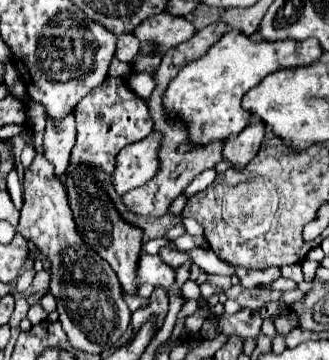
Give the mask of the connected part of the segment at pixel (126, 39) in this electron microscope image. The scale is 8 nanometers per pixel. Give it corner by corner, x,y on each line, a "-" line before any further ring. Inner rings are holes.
123,34
117,38
115,58
121,62
131,62
137,56
139,48
141,48
141,44
137,42
137,38
133,38
133,34

